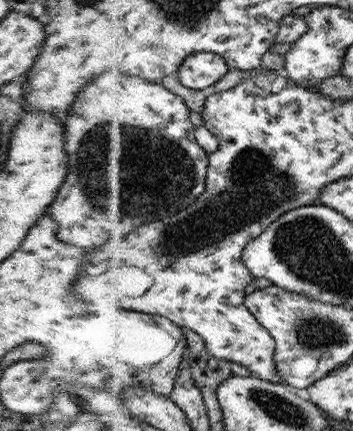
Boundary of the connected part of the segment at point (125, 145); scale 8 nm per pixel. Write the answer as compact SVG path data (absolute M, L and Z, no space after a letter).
M122 72L102 73L96 76L92 82L84 85L84 89L77 94L70 115L64 119L65 124L65 149L68 153L68 172L54 202L49 206L47 214L50 215L58 225L57 237L68 246L76 245L85 250L103 246L110 242L108 238L116 238L118 242L126 239L129 234L138 230L143 224L164 220L185 208L192 206L200 197L205 195L208 180L209 168L211 165L211 152L204 148L197 139L197 127L194 126L190 106L186 100L172 90L168 90L164 84L156 81L148 81L144 76L130 76Z

